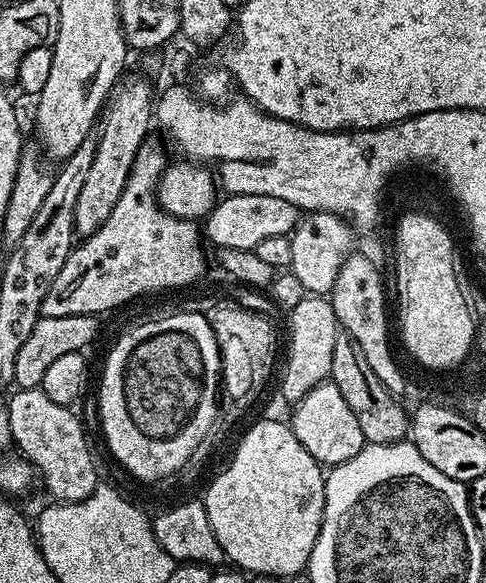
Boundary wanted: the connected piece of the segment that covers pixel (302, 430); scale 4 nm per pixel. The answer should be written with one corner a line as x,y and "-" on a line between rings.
325,383
314,387
314,391
310,391
301,401
295,402
293,409
296,410
292,413
292,421
290,420
292,434
321,466
341,465
354,459
354,455
364,449
366,442
362,427
358,427
354,411
350,411
346,399
342,399
342,391
338,391
336,385

